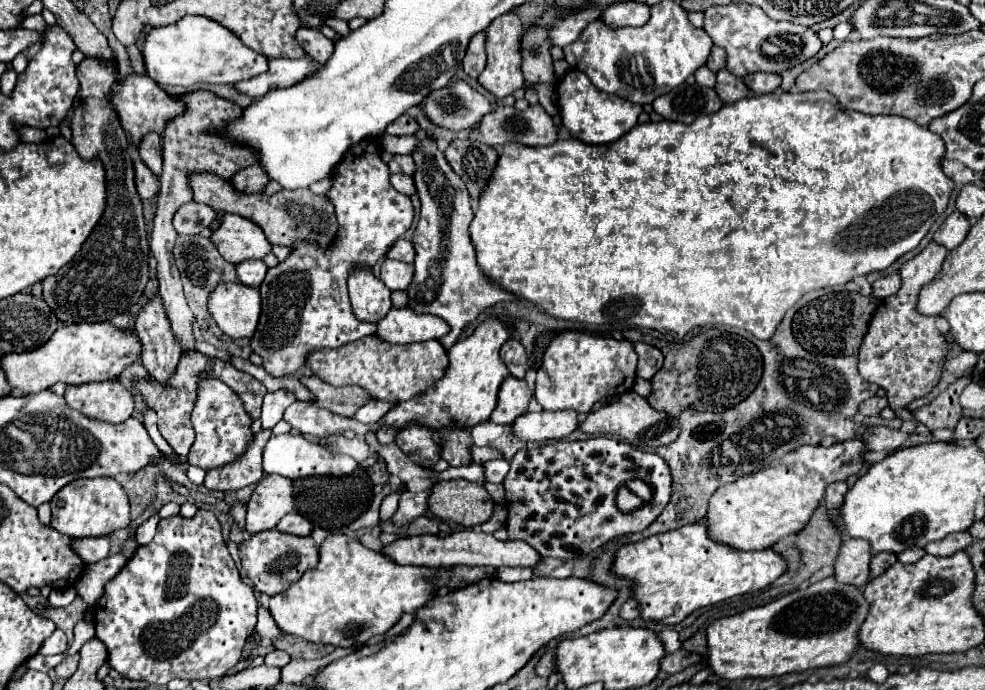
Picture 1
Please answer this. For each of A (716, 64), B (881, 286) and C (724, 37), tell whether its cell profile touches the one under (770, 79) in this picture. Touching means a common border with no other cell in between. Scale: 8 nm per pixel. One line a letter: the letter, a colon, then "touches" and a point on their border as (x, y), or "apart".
A: apart
B: apart
C: touches (761, 71)

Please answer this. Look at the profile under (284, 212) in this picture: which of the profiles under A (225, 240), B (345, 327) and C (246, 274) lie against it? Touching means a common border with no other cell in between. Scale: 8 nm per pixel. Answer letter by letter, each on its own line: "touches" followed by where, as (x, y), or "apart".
A: touches (255, 224)
B: touches (334, 234)
C: apart

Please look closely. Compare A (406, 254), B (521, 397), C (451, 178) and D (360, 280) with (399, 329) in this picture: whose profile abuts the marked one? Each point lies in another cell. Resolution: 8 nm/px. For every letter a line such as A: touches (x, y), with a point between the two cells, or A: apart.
A: apart
B: apart
C: touches (434, 315)
D: touches (385, 316)

